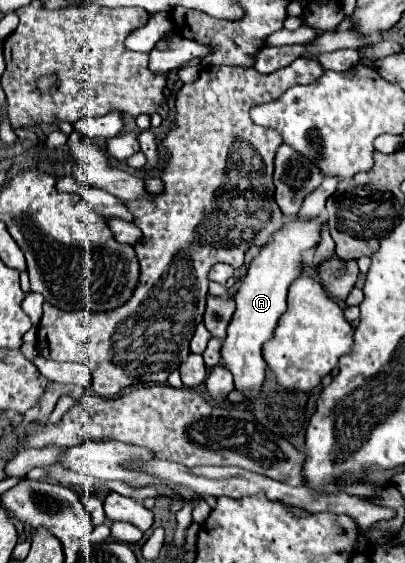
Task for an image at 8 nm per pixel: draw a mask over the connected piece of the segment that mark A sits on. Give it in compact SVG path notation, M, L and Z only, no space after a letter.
M316 216L316 218L294 218L294 220L284 222L284 226L270 236L270 240L260 248L258 256L250 262L248 272L246 272L246 276L244 276L244 280L242 280L242 284L240 284L236 296L234 296L236 312L234 312L234 316L230 320L228 336L226 336L224 346L222 346L222 364L226 364L228 370L232 372L236 390L242 390L250 400L260 394L260 388L262 388L262 382L264 382L264 376L266 376L266 362L262 358L262 344L272 338L274 328L278 324L278 318L286 310L286 292L288 292L288 286L292 284L294 278L300 276L300 272L304 268L302 254L306 250L318 246L320 232L322 232L322 226L324 224L326 224L326 218L324 216Z

